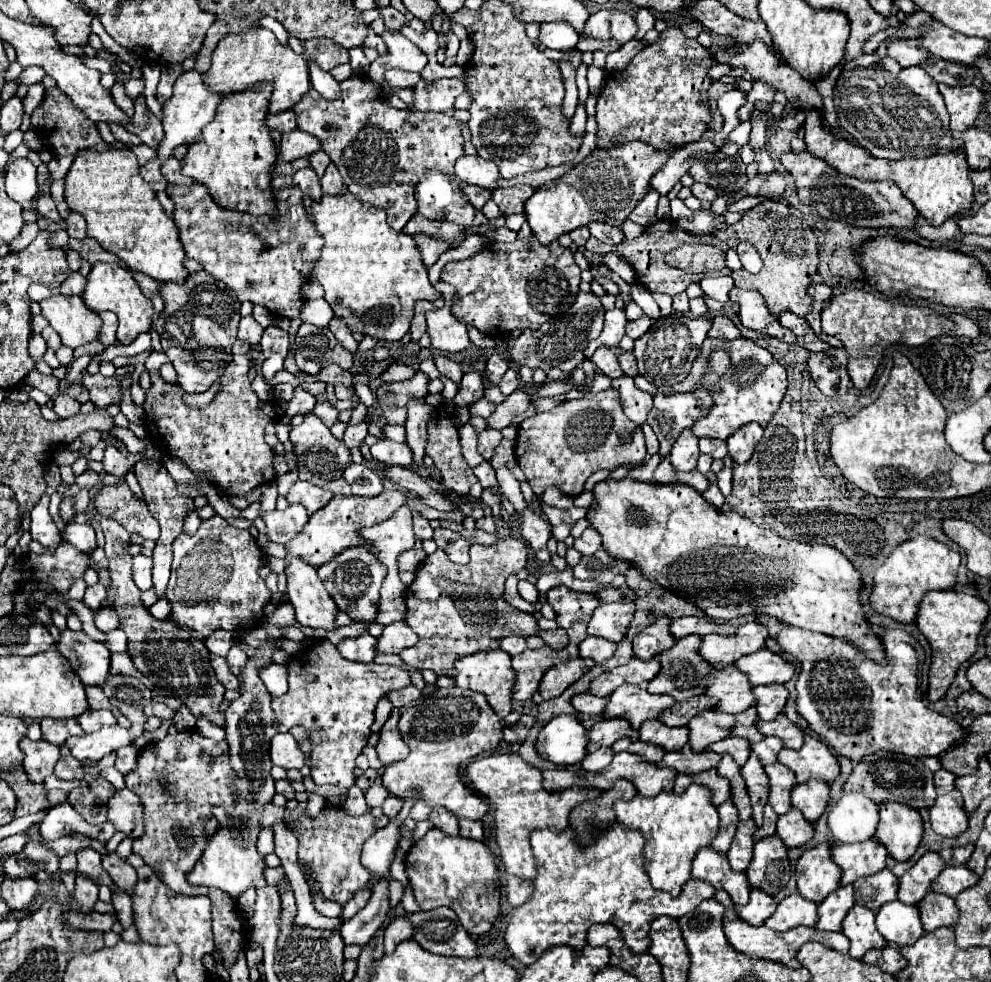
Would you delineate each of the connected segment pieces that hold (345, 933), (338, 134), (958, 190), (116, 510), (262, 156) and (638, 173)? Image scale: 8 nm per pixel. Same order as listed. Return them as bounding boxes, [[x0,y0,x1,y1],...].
[[341,878,389,946],[293,72,463,230],[805,108,973,226],[95,482,159,540],[183,84,277,216],[525,142,675,244]]

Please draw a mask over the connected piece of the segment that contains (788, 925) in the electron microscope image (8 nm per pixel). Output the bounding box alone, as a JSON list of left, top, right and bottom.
[765,894,817,932]

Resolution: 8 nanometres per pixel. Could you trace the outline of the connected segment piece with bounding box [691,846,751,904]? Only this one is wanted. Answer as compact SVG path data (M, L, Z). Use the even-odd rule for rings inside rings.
M711 846L701 848L697 852L697 856L693 860L691 876L709 882L717 890L729 892L729 896L735 904L749 902L751 886L749 886L745 874L743 872L733 872L729 862L727 862L727 856L713 850Z

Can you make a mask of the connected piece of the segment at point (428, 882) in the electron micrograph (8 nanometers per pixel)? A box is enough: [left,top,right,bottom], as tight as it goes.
[405,828,501,936]

